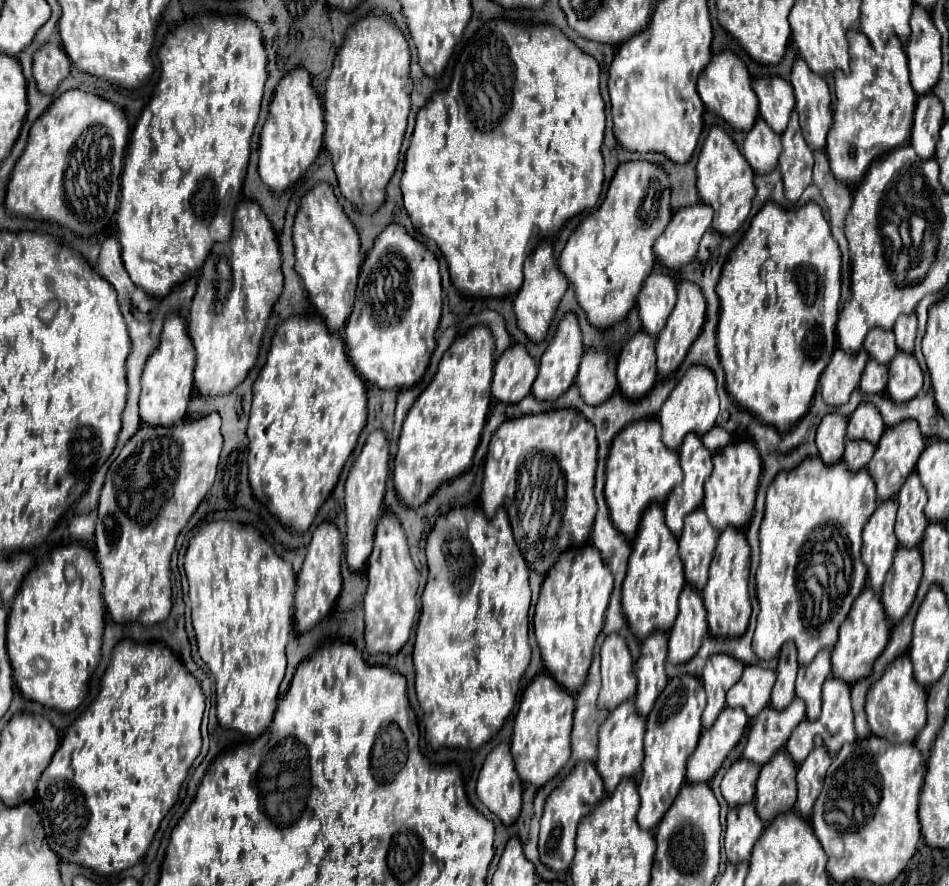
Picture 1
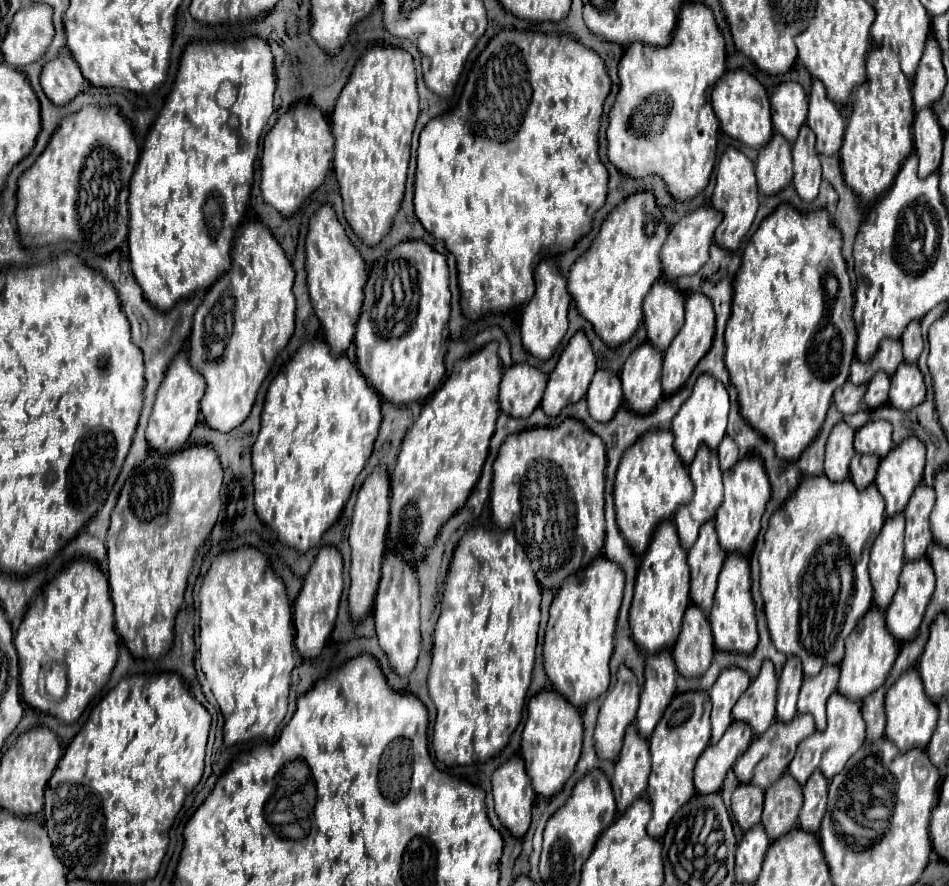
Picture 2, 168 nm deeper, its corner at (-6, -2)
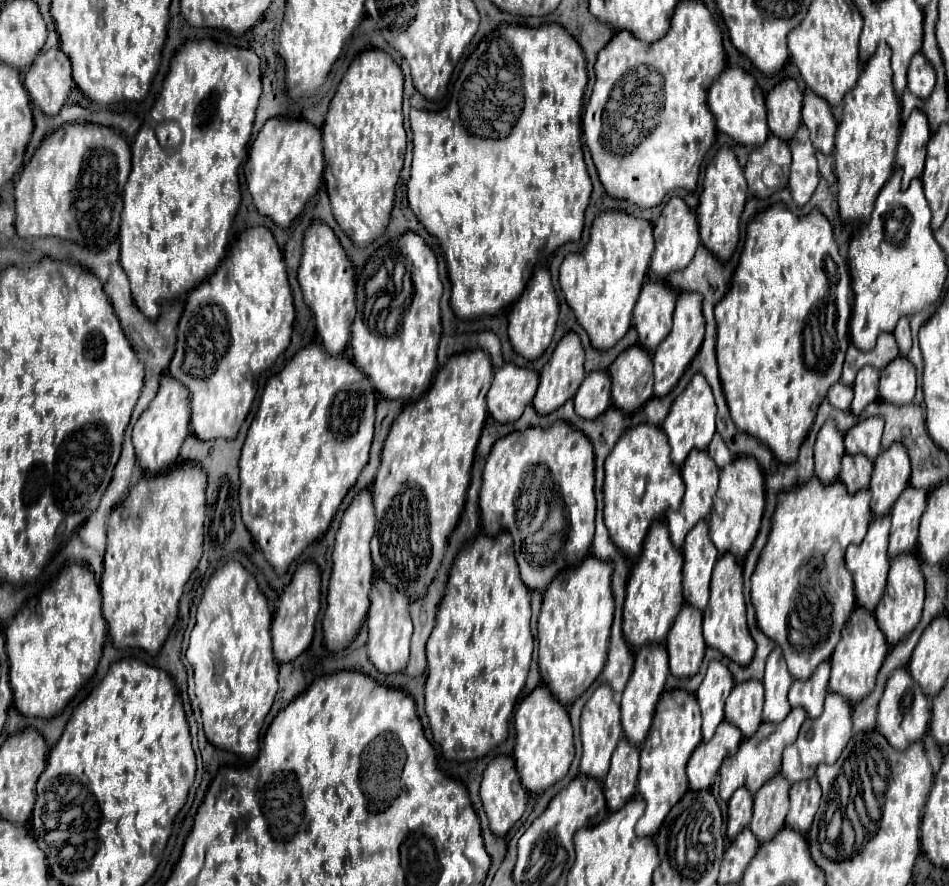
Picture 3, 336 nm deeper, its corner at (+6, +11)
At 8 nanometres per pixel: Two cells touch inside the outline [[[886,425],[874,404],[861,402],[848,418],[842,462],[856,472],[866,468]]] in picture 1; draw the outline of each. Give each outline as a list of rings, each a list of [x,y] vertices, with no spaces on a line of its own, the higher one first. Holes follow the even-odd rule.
[[[861,402],[855,412],[848,418],[846,439],[867,440],[871,444],[878,444],[886,425],[874,404]]]
[[[846,439],[842,462],[851,469],[851,472],[859,471],[868,466],[875,449],[876,445],[867,440]]]

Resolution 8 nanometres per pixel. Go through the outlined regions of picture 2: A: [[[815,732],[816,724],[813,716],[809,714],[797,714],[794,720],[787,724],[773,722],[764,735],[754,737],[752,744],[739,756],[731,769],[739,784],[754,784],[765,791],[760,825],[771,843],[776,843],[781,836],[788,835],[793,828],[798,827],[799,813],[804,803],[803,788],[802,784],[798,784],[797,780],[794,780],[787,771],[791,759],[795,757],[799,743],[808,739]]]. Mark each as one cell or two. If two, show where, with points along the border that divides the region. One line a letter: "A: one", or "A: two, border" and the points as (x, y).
A: two, border (786, 774), (774, 783), (763, 790)

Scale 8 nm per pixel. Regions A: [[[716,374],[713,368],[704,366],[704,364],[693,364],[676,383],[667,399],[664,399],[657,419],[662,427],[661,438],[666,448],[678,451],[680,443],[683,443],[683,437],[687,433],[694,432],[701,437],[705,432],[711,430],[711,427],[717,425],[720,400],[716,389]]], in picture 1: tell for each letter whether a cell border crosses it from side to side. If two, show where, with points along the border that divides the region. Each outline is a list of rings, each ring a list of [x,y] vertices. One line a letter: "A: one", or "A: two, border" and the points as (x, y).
A: one

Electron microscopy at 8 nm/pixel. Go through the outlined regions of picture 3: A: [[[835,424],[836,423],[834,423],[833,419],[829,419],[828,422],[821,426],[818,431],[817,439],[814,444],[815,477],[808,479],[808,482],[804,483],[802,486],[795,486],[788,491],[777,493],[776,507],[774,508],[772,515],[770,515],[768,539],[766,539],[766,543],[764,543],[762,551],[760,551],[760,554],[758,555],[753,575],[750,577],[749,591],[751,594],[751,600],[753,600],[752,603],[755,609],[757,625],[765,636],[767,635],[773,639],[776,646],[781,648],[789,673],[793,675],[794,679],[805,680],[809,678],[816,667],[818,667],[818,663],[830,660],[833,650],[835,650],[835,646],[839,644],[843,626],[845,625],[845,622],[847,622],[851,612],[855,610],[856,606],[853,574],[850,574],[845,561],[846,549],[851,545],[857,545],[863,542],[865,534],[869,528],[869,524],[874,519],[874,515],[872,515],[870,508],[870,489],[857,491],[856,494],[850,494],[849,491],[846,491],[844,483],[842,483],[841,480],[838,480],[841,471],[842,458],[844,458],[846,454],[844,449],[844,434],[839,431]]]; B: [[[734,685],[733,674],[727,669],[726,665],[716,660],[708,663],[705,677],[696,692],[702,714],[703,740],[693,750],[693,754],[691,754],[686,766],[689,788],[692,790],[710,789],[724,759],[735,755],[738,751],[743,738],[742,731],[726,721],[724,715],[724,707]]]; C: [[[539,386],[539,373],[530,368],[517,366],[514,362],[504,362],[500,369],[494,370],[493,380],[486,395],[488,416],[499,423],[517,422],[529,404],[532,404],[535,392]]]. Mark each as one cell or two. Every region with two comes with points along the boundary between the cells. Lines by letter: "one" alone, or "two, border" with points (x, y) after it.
A: two, border (816, 475), (826, 485), (838, 480)
B: two, border (724, 720), (716, 727), (708, 741), (702, 741)
C: one

